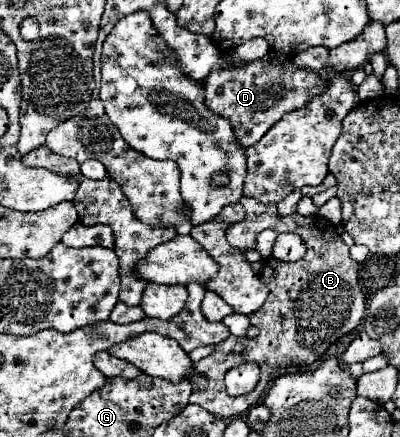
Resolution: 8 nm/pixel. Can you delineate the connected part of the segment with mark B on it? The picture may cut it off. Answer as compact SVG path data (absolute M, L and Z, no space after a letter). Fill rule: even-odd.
M241 198L241 204L245 206L245 220L233 224L227 230L227 240L233 246L241 250L253 248L255 236L261 230L271 228L275 232L299 234L307 244L307 254L299 262L279 262L275 258L269 258L263 264L259 278L267 284L269 298L255 314L249 316L251 324L259 326L259 336L255 340L229 338L231 342L219 342L211 356L193 364L191 374L205 376L207 386L205 390L193 386L189 404L199 404L219 418L239 416L247 412L247 408L253 408L257 400L267 392L267 384L277 376L277 370L291 364L311 366L315 360L325 356L331 344L361 324L367 308L367 298L359 286L359 264L351 260L349 248L341 242L341 236L335 232L335 226L329 224L329 220L323 220L319 214L305 218L297 212L291 216L279 216L275 204L261 204L253 198ZM249 360L257 362L261 368L261 382L257 386L257 392L233 398L225 392L223 378L233 366Z

